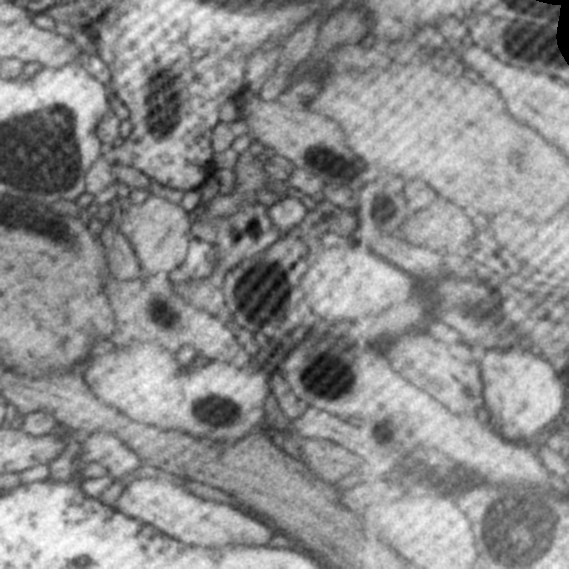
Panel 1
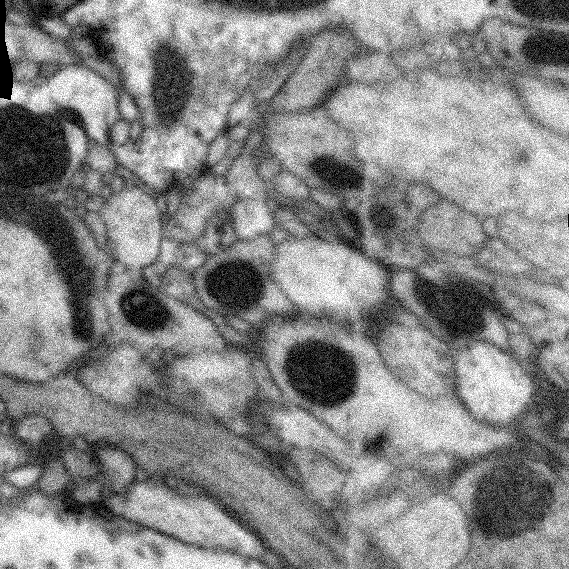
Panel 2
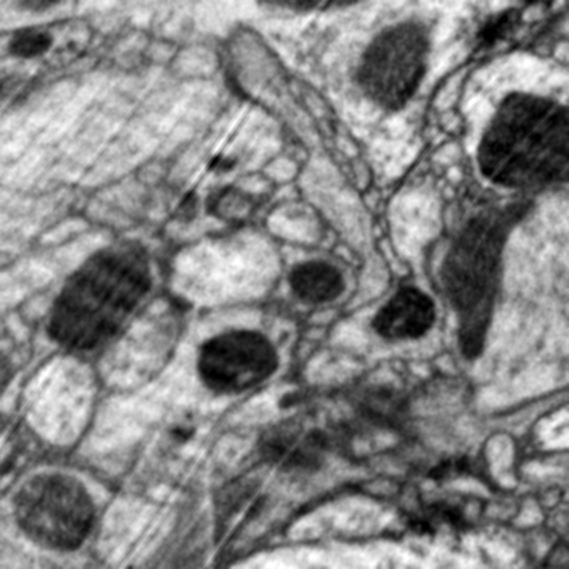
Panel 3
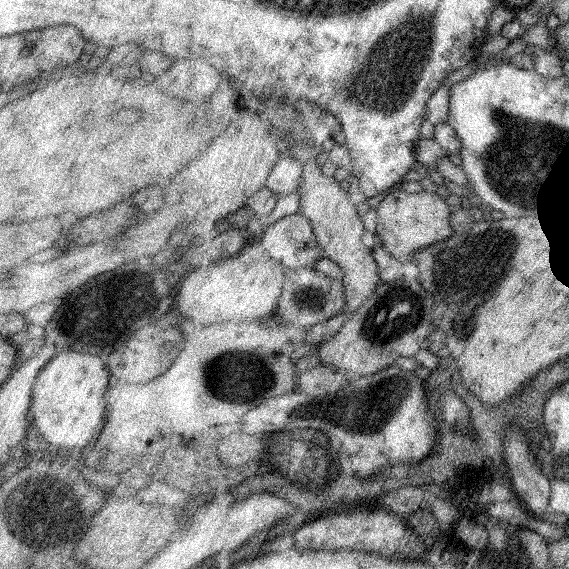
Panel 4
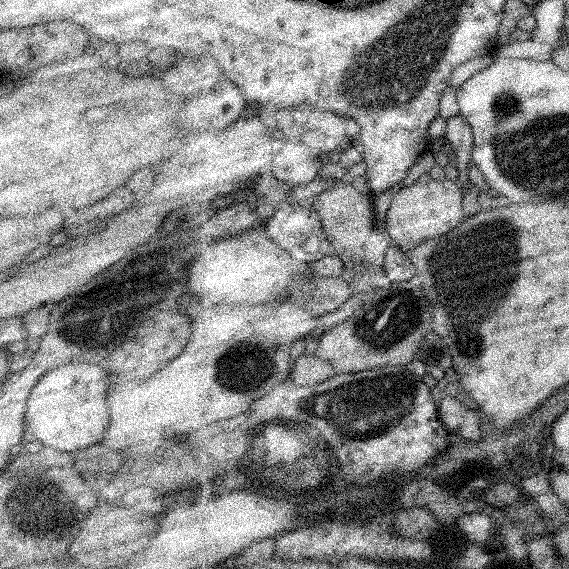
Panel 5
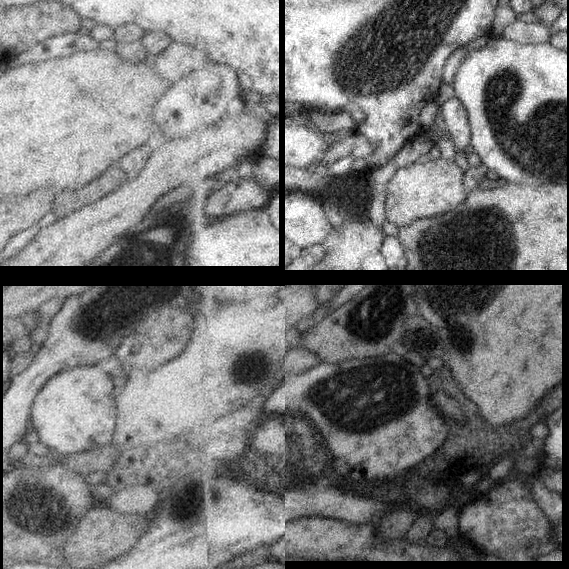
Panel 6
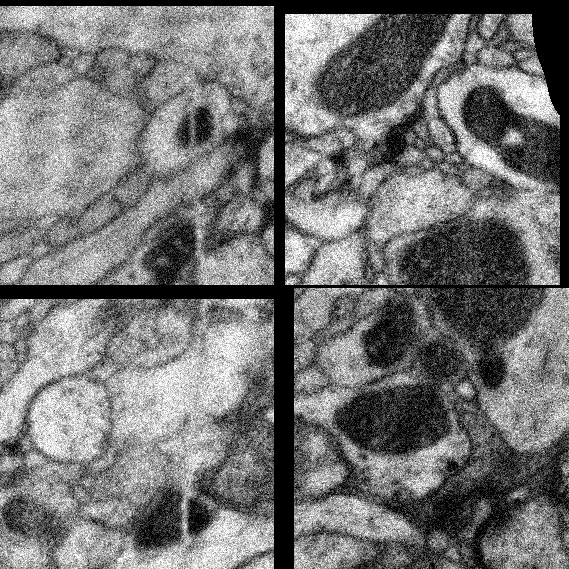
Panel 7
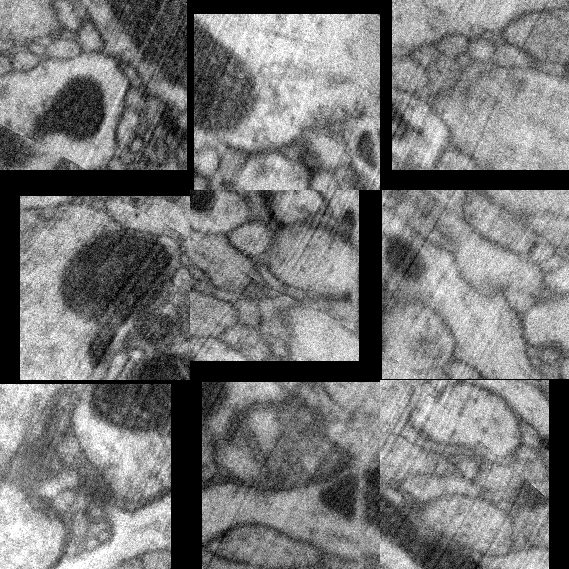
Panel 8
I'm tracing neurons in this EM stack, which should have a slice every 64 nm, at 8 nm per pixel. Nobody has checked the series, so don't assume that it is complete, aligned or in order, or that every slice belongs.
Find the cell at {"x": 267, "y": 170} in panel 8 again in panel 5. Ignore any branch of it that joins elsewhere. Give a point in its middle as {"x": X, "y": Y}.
{"x": 296, "y": 165}

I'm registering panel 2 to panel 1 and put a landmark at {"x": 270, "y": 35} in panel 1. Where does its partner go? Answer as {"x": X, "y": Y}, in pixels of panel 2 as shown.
{"x": 273, "y": 32}

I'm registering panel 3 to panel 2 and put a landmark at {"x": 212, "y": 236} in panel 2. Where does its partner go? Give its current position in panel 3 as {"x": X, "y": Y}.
{"x": 333, "y": 234}

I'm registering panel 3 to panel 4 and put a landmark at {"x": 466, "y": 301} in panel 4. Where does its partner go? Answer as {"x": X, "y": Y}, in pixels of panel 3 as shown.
{"x": 468, "y": 314}

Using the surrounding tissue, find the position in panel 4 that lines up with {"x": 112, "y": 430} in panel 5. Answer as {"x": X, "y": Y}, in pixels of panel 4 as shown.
{"x": 115, "y": 427}

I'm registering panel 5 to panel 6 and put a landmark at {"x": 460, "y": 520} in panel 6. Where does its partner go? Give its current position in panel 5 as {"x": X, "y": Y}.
{"x": 468, "y": 529}

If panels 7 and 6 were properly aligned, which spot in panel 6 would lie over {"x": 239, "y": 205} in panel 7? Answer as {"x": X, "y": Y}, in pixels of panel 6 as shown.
{"x": 247, "y": 183}

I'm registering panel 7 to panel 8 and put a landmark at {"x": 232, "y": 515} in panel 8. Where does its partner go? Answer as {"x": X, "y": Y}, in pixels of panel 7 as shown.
{"x": 337, "y": 524}

